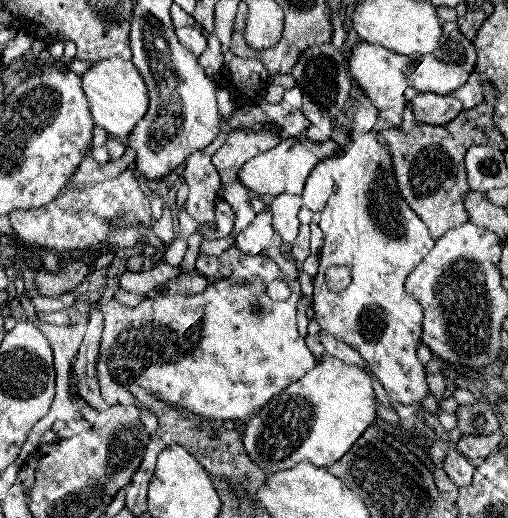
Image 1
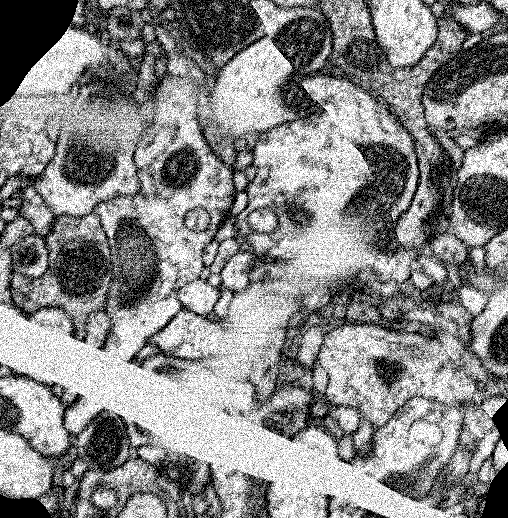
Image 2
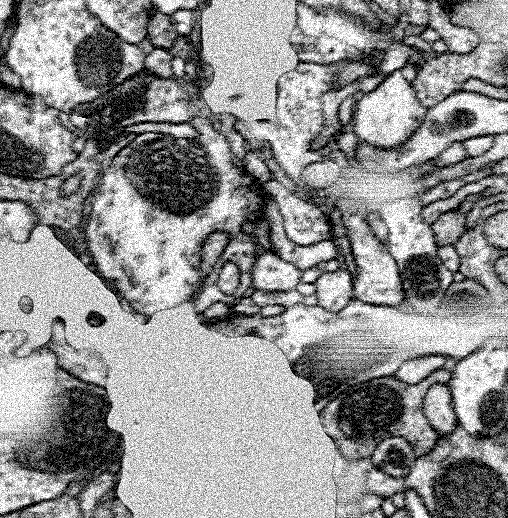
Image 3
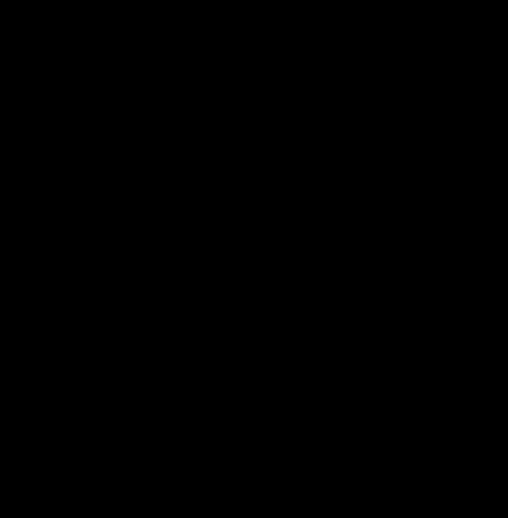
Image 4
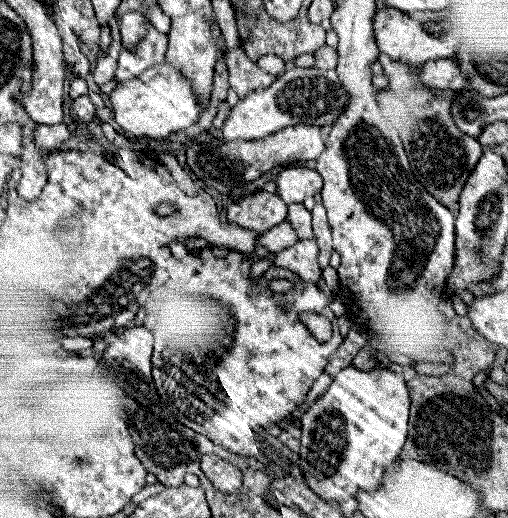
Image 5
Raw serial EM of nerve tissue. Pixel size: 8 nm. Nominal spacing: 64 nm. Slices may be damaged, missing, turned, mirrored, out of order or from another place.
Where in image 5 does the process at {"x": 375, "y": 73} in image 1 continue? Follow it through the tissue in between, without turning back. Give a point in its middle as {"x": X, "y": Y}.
{"x": 413, "y": 38}

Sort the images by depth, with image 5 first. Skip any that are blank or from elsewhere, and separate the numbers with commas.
5, 3, 2, 1

